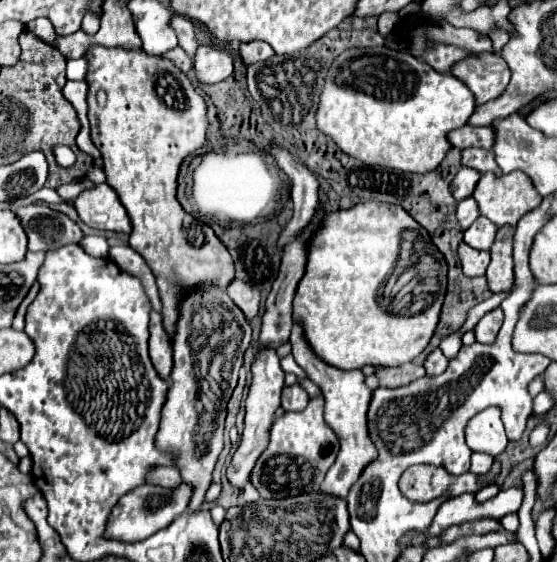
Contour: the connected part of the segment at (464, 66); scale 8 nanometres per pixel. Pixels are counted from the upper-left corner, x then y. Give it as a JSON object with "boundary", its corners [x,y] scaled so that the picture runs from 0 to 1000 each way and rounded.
{"boundary":[[[887,93],[844,96],[829,110],[819,110],[808,128],[847,160],[855,185],[873,185],[876,178],[894,174],[916,146],[908,107]]]}

